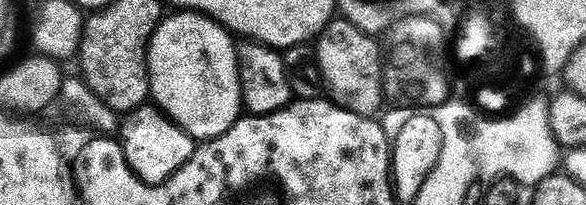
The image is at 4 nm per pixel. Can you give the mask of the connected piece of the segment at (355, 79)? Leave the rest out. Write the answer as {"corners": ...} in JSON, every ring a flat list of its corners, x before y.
{"corners":[[343,17,334,18,325,26,325,30,315,40,315,54,317,64,321,70,321,82,328,98,344,111,350,111,362,117,377,117,382,114,386,106,385,98,385,69,383,62,383,47,377,44,378,40,366,31,360,31,353,23,348,23]]}

